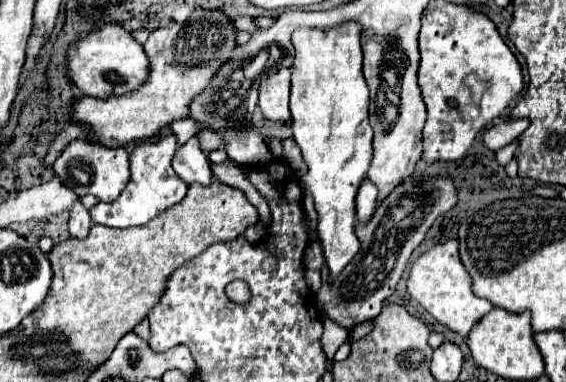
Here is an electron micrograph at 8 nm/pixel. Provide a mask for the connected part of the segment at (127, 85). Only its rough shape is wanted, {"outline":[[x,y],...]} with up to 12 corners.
{"outline":[[129,30],[69,50],[73,84],[107,100],[143,86],[149,58]]}

